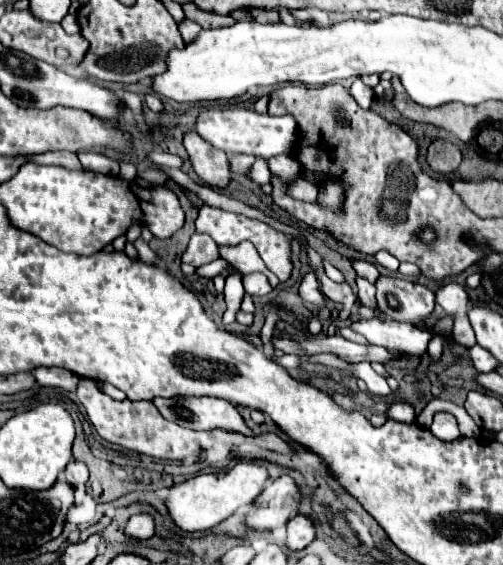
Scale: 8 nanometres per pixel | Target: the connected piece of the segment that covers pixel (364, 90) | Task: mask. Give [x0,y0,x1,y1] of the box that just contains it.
[350,78,375,109]

